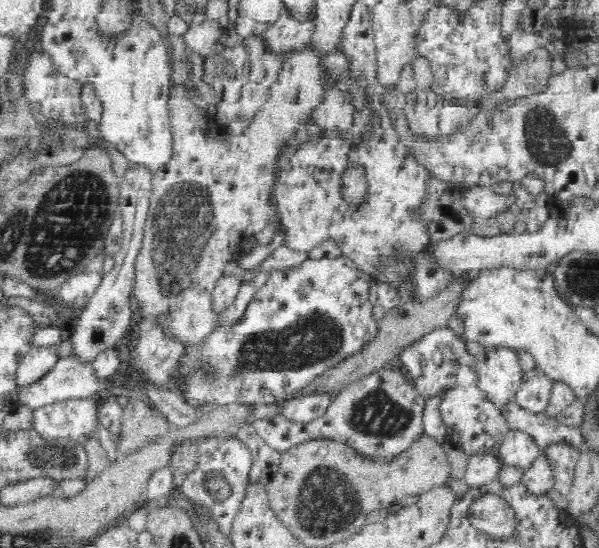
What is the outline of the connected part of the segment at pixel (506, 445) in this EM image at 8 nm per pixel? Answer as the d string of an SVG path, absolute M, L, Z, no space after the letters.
M510 429L495 450L505 464L528 469L542 450L526 432Z

